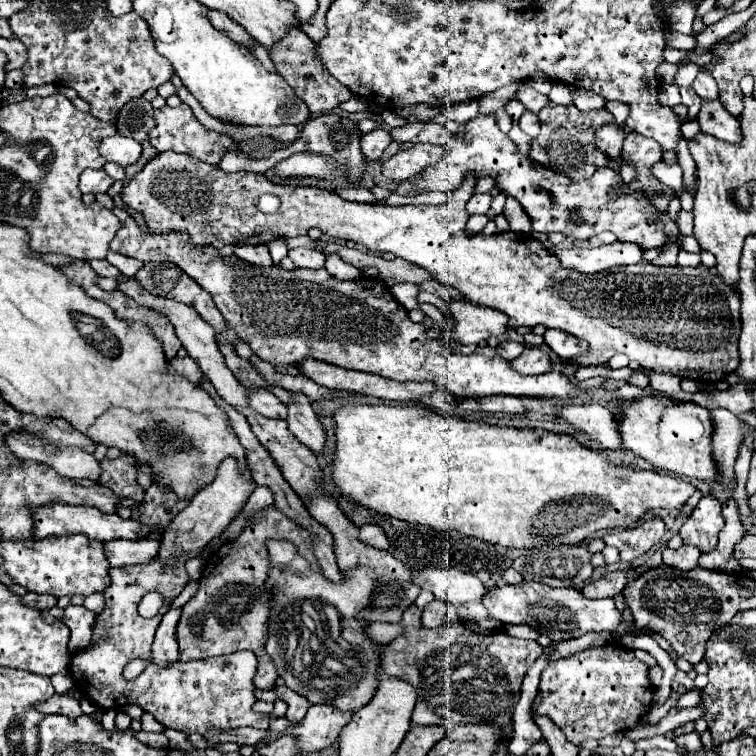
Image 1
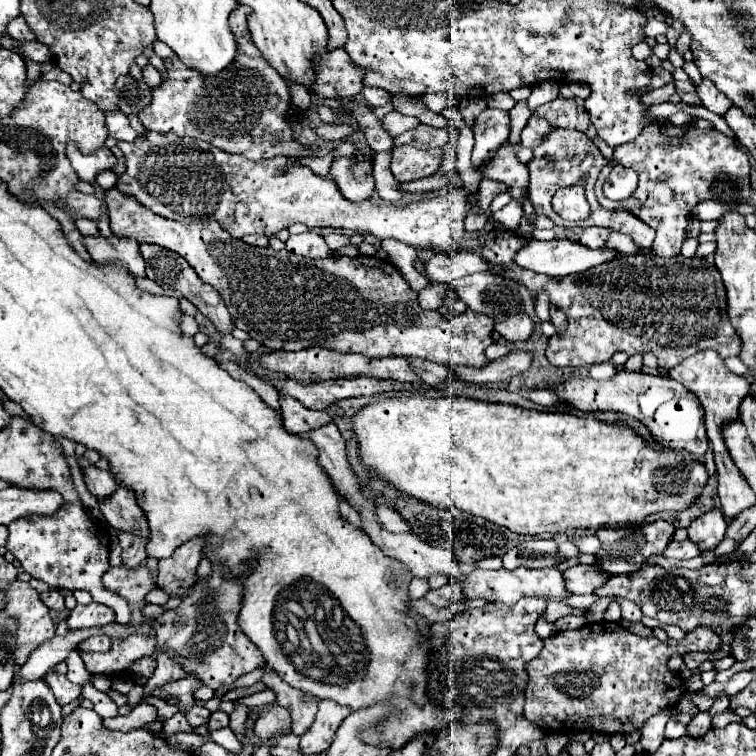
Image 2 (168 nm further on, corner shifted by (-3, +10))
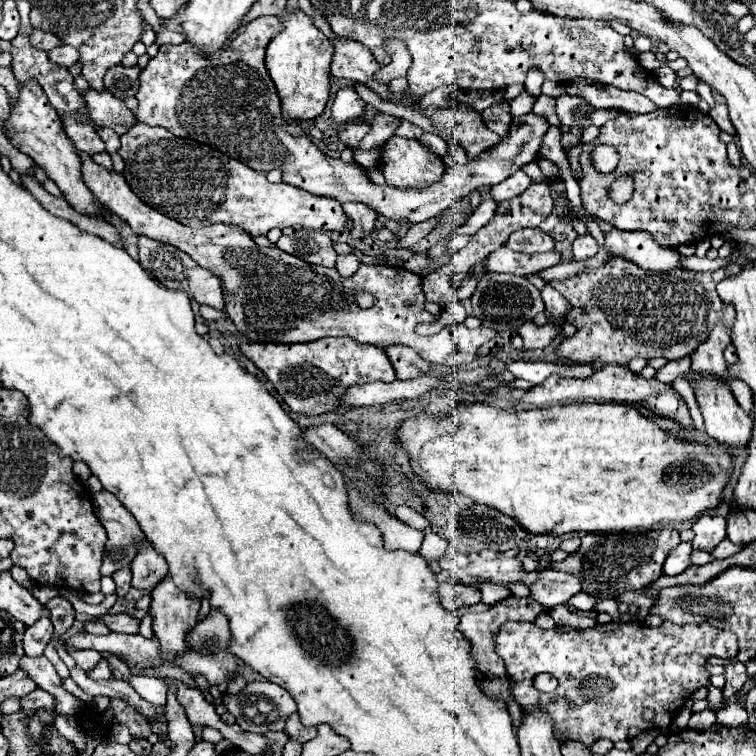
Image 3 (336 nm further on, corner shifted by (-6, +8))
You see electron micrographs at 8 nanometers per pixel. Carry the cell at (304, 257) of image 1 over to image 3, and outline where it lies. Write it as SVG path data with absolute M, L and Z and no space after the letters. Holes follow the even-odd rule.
M295 230L293 234L283 234L277 242L277 248L321 266L335 266L337 258L333 242L323 230Z

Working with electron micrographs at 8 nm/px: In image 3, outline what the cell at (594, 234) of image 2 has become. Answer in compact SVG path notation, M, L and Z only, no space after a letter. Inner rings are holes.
M591 234L587 236L579 236L575 242L573 242L573 258L575 260L583 260L583 258L589 258L597 252L597 242Z

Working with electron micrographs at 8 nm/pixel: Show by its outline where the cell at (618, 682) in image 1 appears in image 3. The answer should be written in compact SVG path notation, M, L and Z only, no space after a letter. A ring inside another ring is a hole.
M507 622L497 636L497 652L505 660L507 672L515 682L511 690L511 694L515 694L515 700L527 712L545 710L553 720L553 734L559 742L581 740L585 746L589 746L601 738L617 742L631 740L647 730L667 730L679 708L683 708L691 694L709 680L709 674L703 672L707 658L737 656L737 636L729 630L715 628L709 622L685 626L663 622L659 628L649 628L641 622L609 622L595 624L587 630L575 630L567 626L541 630L535 624ZM539 672L549 672L559 680L559 686L553 694L541 694L533 688L533 678ZM643 708L653 708L657 712L657 718L653 722L645 722L641 716Z

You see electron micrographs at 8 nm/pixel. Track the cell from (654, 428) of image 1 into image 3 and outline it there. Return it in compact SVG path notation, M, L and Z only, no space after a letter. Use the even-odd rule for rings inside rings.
M619 364L603 366L601 370L597 370L593 374L591 380L567 380L567 378L559 378L559 376L549 376L543 384L537 384L527 392L527 396L523 398L523 404L529 408L547 408L547 406L553 406L559 402L573 402L573 400L581 400L581 398L605 398L615 404L647 408L647 410L655 412L657 416L675 420L679 426L683 426L687 430L695 428L685 400L677 394L677 390L671 384L663 384L659 380L645 380L639 374L633 374L627 366L619 366ZM553 396L555 396L555 402L547 400Z

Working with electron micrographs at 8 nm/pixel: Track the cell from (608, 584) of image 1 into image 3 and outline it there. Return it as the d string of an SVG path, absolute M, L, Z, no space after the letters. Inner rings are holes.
M545 568L539 572L539 580L531 586L531 598L545 608L553 608L557 604L567 604L569 598L573 598L579 590L581 582L577 576Z

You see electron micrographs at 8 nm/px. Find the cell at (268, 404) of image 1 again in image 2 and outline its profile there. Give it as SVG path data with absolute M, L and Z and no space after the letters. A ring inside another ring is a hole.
M282 396L280 406L282 406L280 410L282 410L282 418L284 418L284 428L292 434L306 434L306 432L316 430L322 424L330 422L330 416L326 412L308 410L304 404L300 404L298 400L294 400L290 396Z

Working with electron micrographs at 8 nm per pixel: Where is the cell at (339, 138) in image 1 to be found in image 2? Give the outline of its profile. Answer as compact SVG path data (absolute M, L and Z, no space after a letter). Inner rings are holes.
M338 158L332 164L330 178L350 202L370 200L374 194L374 176L370 162L354 162L352 158Z

